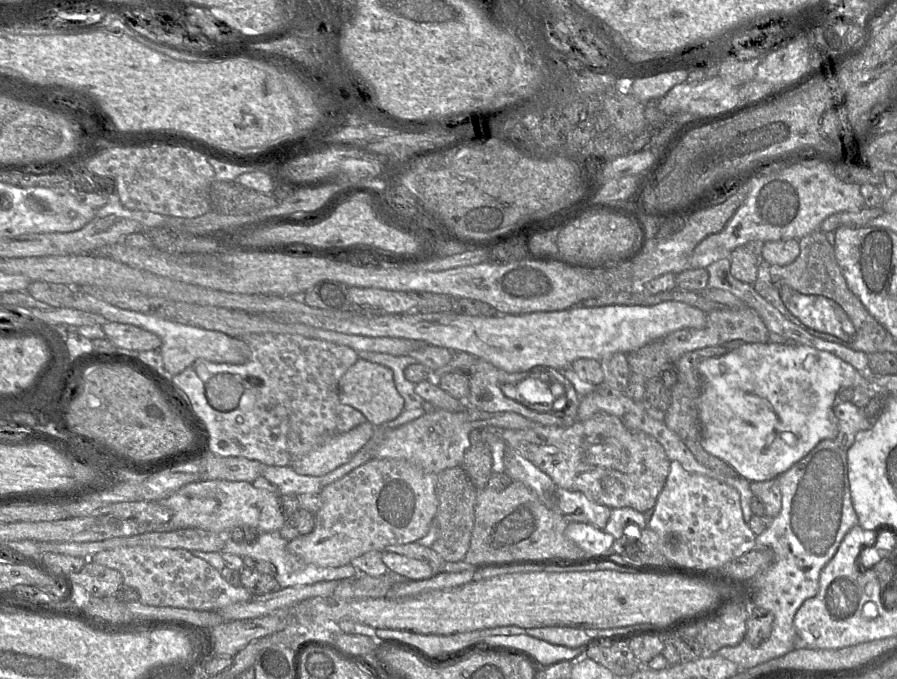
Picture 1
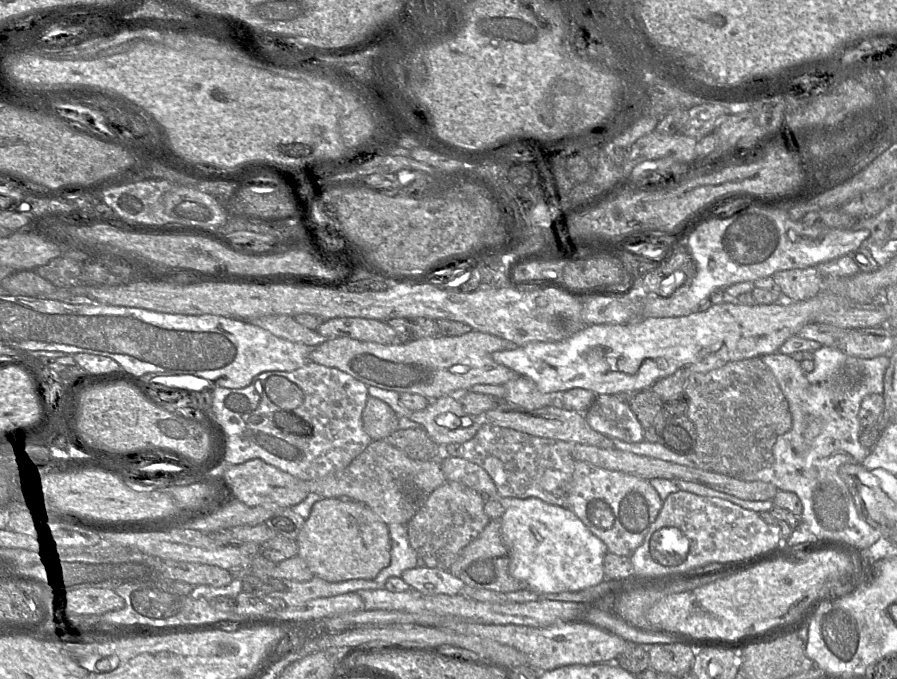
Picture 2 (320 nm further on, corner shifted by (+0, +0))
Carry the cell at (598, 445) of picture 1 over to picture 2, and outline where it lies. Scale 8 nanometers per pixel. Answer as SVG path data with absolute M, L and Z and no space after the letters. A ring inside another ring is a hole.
M457 395L431 400L425 409L412 412L410 420L422 426L440 447L464 444L477 434L484 423L482 417L464 411Z

